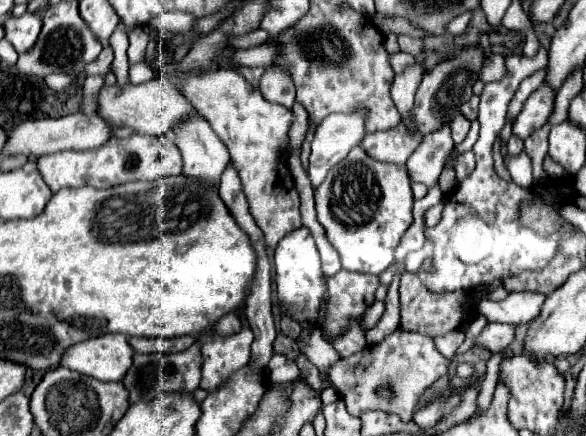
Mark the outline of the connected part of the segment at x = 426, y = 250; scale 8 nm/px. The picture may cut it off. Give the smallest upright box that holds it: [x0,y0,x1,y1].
[404,244,432,273]

